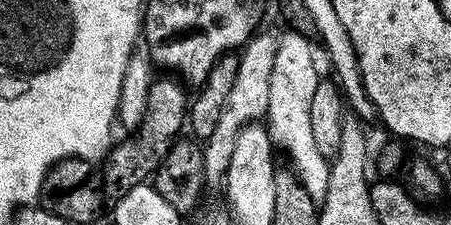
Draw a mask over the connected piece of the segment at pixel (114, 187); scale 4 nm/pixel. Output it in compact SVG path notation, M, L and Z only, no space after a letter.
M158 75L153 78L148 87L147 107L144 109L143 121L140 123L136 135L131 136L131 141L122 141L113 146L110 152L106 154L100 165L102 175L102 195L107 202L113 203L119 201L132 187L143 184L147 180L146 173L153 174L161 166L162 160L168 155L168 151L173 147L175 141L179 140L178 133L188 121L188 92L187 86L183 84L177 76Z

